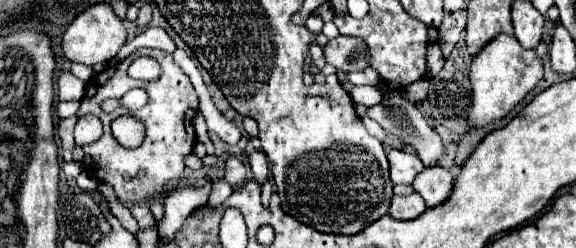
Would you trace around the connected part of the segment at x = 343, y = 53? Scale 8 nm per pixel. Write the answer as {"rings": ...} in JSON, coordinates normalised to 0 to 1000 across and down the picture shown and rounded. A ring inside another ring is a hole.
{"rings":[[[589,145],[582,161],[571,161],[571,177],[561,194],[564,234],[575,266],[595,290],[616,290],[641,274],[641,210],[630,161],[613,145]]]}

